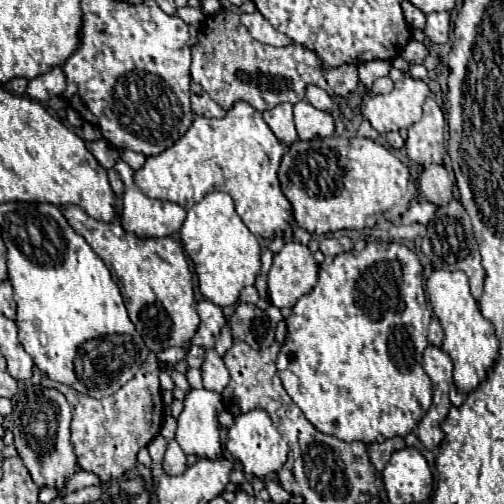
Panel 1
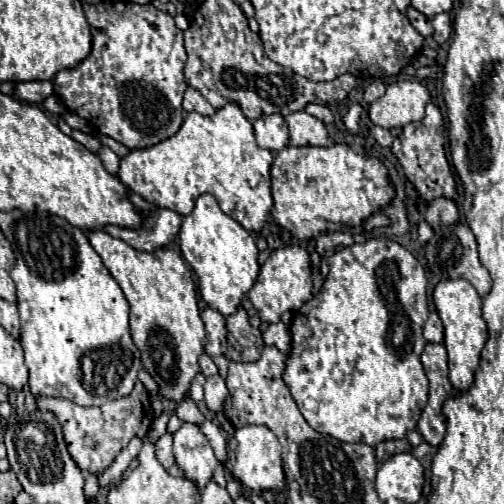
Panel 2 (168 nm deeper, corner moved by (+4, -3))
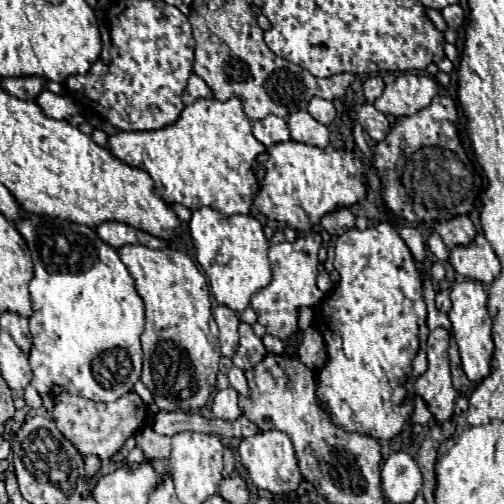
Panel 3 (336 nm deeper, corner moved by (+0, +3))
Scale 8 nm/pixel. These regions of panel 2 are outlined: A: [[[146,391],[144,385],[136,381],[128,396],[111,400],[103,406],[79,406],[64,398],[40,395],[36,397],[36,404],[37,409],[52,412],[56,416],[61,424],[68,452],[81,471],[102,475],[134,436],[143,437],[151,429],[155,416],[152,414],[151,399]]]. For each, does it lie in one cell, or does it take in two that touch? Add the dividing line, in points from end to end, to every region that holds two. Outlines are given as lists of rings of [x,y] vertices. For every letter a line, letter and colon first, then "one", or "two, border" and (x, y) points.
A: one

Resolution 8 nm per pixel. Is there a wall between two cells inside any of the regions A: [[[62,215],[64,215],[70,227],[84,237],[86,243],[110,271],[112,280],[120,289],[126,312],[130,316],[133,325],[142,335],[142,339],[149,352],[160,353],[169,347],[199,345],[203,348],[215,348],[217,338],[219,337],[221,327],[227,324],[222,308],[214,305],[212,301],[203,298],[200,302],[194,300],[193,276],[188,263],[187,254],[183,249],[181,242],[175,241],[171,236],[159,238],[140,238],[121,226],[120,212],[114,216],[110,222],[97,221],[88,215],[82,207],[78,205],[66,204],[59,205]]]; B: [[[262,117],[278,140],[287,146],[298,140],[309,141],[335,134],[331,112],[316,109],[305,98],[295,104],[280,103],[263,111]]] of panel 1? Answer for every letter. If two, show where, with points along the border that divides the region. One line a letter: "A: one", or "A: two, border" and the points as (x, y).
A: two, border (197, 302), (195, 312), (199, 317), (199, 322), (194, 334), (189, 339), (189, 345)
B: two, border (293, 104), (292, 117), (299, 139)

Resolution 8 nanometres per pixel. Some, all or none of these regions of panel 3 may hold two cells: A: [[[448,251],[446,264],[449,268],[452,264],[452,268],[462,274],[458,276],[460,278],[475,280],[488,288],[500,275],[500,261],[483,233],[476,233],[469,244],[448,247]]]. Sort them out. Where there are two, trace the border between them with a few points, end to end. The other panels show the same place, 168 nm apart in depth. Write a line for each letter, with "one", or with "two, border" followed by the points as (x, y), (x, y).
A: one

